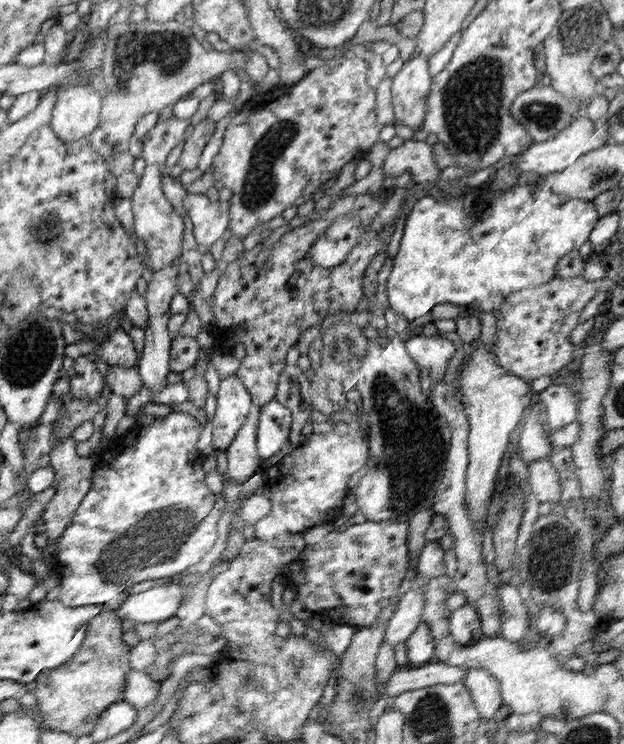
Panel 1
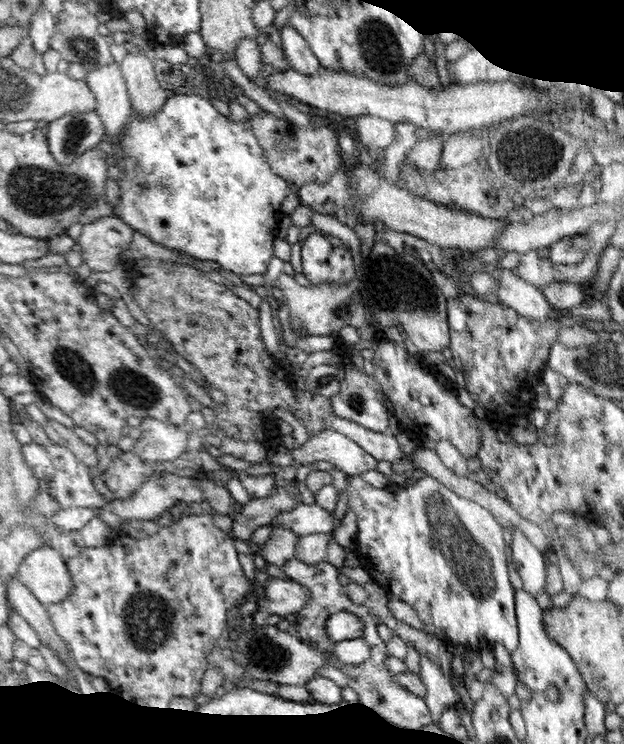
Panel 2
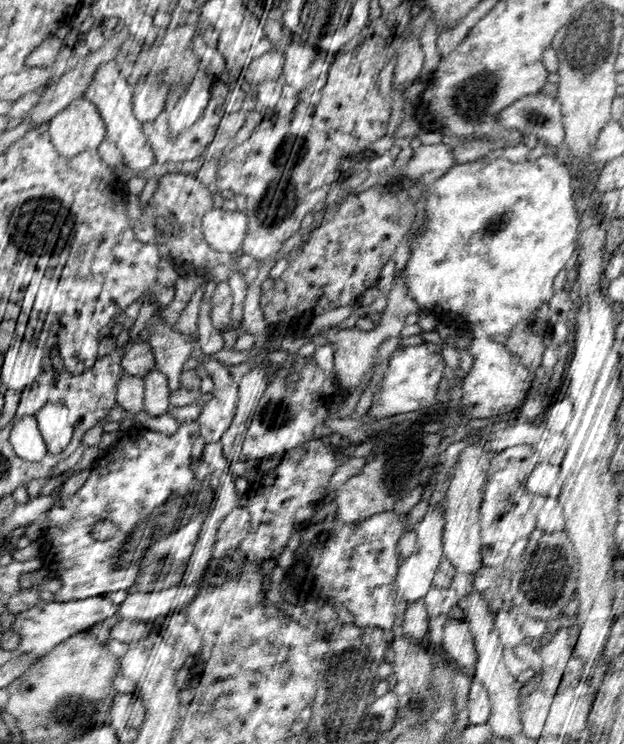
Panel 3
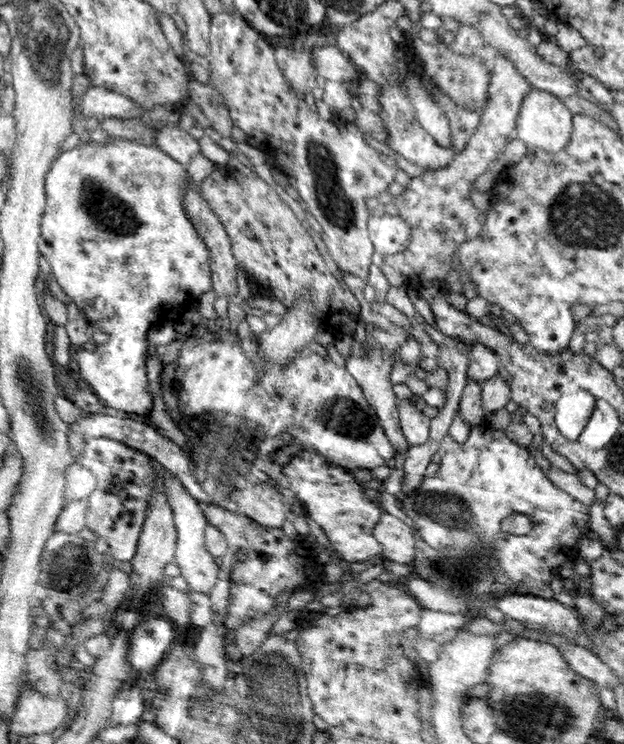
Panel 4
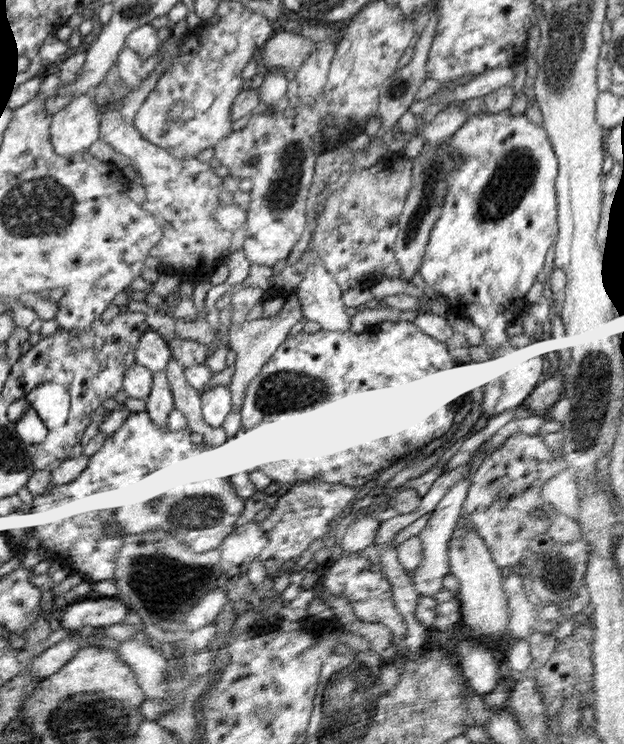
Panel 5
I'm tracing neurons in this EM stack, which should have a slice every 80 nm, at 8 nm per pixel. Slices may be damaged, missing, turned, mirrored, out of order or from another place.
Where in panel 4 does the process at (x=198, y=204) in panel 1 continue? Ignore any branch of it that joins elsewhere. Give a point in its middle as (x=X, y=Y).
(x=387, y=235)

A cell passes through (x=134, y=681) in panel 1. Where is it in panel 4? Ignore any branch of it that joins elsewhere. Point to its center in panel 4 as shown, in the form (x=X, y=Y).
(x=477, y=722)

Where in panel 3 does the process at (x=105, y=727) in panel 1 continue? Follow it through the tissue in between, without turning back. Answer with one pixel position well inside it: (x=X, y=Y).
(x=97, y=742)

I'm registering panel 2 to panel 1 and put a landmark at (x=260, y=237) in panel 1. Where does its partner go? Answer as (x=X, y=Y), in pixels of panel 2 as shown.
(x=183, y=390)

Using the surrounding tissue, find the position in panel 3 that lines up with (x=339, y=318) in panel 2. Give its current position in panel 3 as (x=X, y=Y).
(x=358, y=396)

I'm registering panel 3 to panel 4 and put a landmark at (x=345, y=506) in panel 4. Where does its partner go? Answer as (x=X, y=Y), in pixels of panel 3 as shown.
(x=281, y=501)

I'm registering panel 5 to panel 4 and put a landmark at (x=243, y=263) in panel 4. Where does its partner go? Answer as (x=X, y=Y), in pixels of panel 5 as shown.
(x=386, y=260)

